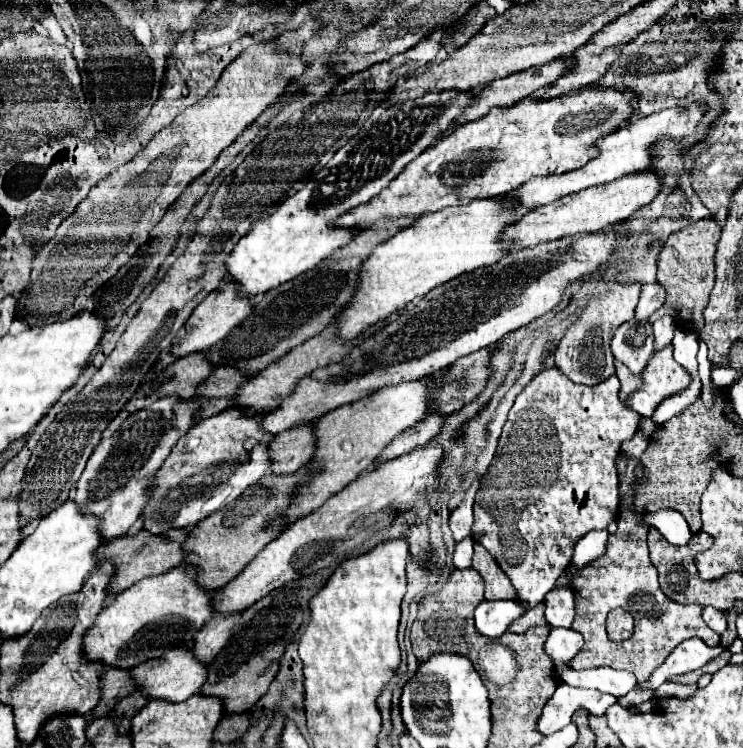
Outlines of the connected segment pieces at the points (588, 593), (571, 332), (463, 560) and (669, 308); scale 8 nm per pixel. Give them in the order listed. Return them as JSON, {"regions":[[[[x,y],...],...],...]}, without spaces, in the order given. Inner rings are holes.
{"regions":[[[[631,494],[623,496],[617,532],[609,536],[607,552],[593,564],[589,564],[581,574],[573,580],[573,596],[577,606],[577,618],[573,622],[573,630],[581,632],[585,644],[581,652],[571,660],[575,670],[609,666],[615,670],[629,670],[635,674],[637,684],[647,682],[649,674],[665,662],[669,652],[683,640],[691,636],[701,636],[710,647],[719,645],[719,634],[713,632],[701,618],[701,606],[697,604],[677,604],[667,598],[657,582],[657,568],[649,560],[647,552],[647,528],[641,522],[643,514],[633,508]],[[613,608],[625,608],[633,614],[635,630],[629,640],[613,642],[605,632],[605,614]]],[[[613,284],[611,292],[593,300],[583,310],[579,320],[565,332],[563,340],[559,342],[559,346],[553,354],[555,366],[565,376],[569,376],[577,384],[593,386],[593,384],[601,382],[603,378],[609,378],[615,374],[615,364],[613,364],[613,354],[611,354],[611,338],[613,338],[617,326],[633,320],[639,290],[641,290],[641,284],[627,284],[627,286]]],[[[465,538],[457,544],[453,552],[453,564],[455,568],[469,568],[473,562],[473,538]]],[[[699,220],[691,226],[681,228],[679,232],[671,234],[665,242],[659,260],[657,260],[657,282],[665,288],[667,300],[665,304],[649,318],[653,324],[657,318],[671,314],[679,320],[679,324],[687,324],[689,330],[701,332],[703,330],[703,308],[707,306],[709,292],[715,282],[715,244],[721,236],[721,226],[715,220]]]]}

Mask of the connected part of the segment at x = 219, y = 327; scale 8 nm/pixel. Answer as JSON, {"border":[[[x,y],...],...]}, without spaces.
{"border":[[[221,282],[217,290],[213,290],[205,302],[201,302],[191,318],[187,320],[185,324],[185,336],[181,336],[177,340],[177,344],[171,348],[173,356],[175,358],[181,358],[181,356],[187,356],[191,352],[197,352],[197,350],[207,350],[211,348],[213,344],[217,344],[219,340],[223,340],[229,330],[233,330],[233,326],[239,326],[241,322],[245,322],[245,318],[249,318],[249,314],[253,314],[253,302],[251,298],[237,298],[237,286],[233,286],[233,282]]]}

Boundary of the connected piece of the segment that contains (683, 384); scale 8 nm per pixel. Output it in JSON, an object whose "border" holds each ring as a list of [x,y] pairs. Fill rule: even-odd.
{"border":[[[671,346],[651,356],[641,378],[643,388],[635,390],[627,400],[629,408],[641,416],[653,416],[665,398],[685,390],[691,384],[691,374],[675,362]]]}

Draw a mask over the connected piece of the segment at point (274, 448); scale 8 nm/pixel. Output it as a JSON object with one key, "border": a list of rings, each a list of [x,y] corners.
{"border":[[[305,422],[305,426],[293,426],[293,430],[285,430],[269,444],[269,454],[273,460],[273,474],[289,474],[299,470],[303,464],[313,458],[313,424]]]}

